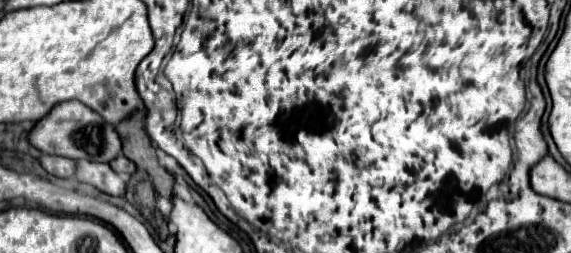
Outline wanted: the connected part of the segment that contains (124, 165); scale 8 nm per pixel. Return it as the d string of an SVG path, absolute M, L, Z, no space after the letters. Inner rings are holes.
M120 156L120 158L112 160L112 162L110 162L110 166L112 166L118 174L124 174L124 176L126 176L126 174L130 174L130 176L132 176L132 174L136 172L136 164L132 164L126 156Z

